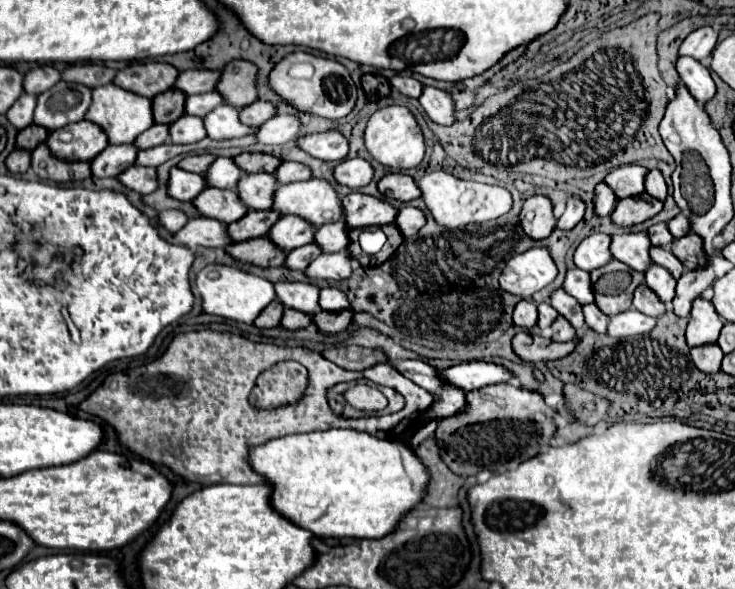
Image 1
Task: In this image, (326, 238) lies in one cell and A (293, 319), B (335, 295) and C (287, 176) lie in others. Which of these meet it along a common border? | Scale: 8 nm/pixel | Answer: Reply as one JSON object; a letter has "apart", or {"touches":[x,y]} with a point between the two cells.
{"A":"apart","B":"apart","C":"apart"}

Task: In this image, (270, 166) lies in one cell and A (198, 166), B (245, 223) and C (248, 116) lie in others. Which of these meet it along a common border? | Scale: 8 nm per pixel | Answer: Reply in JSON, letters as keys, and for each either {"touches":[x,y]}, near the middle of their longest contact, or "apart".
{"A":"apart","B":"apart","C":"apart"}

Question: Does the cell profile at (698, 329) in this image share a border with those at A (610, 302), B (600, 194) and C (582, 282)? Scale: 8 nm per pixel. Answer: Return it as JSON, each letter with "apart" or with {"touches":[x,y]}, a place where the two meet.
{"A":"apart","B":"apart","C":"apart"}

